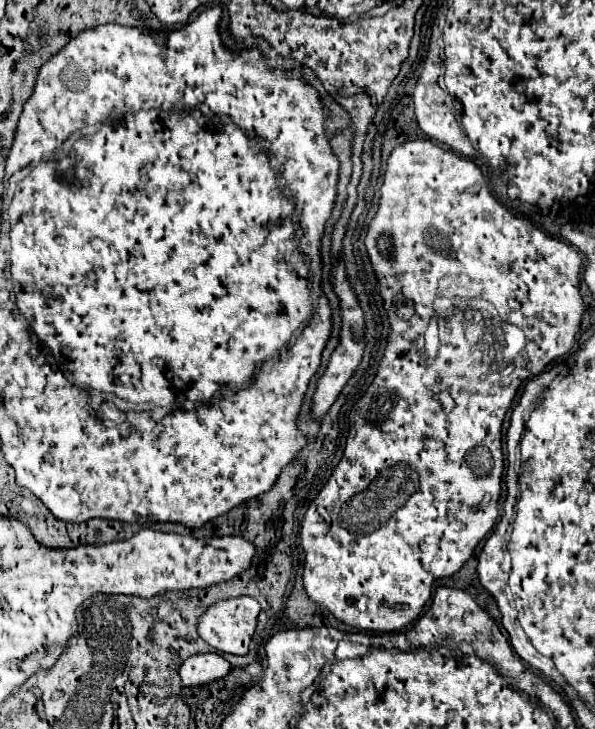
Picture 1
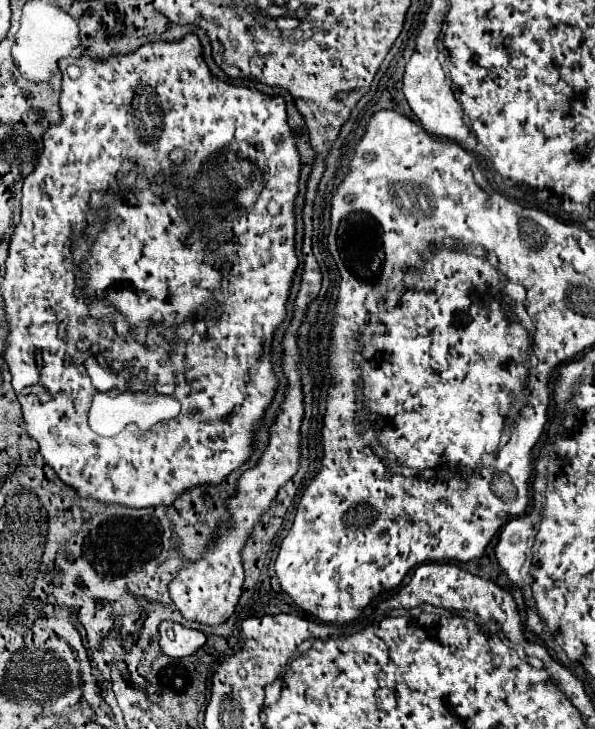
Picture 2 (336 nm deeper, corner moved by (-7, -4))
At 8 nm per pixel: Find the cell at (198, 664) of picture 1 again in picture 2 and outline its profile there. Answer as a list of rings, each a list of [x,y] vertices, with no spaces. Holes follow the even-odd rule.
[[[176,622],[160,624],[160,648],[170,658],[186,658],[196,654],[206,644],[206,636],[198,630],[188,630]]]

